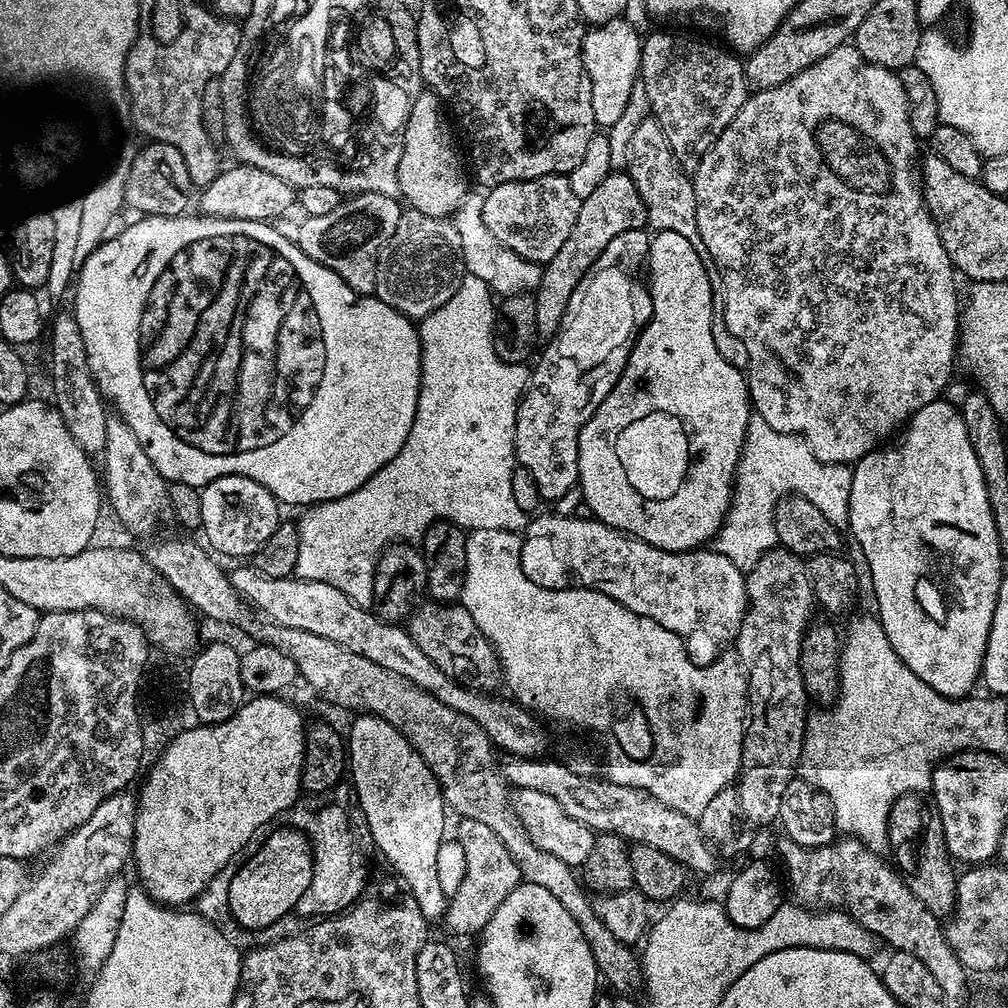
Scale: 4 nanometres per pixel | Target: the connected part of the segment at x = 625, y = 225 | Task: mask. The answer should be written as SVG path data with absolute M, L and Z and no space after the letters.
M624 170L612 171L606 178L606 182L601 182L595 188L594 194L590 194L590 198L581 200L578 222L574 222L574 230L570 230L562 250L558 250L558 254L554 254L554 258L550 258L550 262L543 265L540 284L534 293L538 310L538 334L541 338L551 338L556 335L556 331L562 326L562 314L566 314L566 306L569 305L570 296L577 289L578 282L594 266L594 262L602 254L602 250L606 250L606 246L610 246L610 242L614 242L614 238L618 238L618 234L626 234L626 230L644 228L647 222L646 206L638 194L634 182Z

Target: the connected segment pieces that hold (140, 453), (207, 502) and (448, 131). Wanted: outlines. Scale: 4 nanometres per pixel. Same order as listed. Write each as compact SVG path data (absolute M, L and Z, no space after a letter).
M119 414L109 415L106 422L106 450L102 457L103 489L106 491L106 500L112 503L118 519L124 523L128 532L136 536L148 536L156 528L156 516L169 511L168 485L158 470L154 470L154 462L146 454L142 442L134 438L134 430L126 426L126 422Z
M223 476L214 482L205 484L200 489L202 498L202 522L200 528L206 539L212 543L211 551L213 553L221 552L224 556L248 556L255 557L256 552L274 534L274 530L282 523L281 505L266 491L258 482L254 482L245 476Z
M424 90L411 103L413 104L408 112L408 126L402 133L404 145L399 154L396 175L400 196L408 208L442 220L451 217L462 207L468 199L470 185L464 177L460 152L456 149L455 138L452 137L453 125L442 107L440 97L431 90Z

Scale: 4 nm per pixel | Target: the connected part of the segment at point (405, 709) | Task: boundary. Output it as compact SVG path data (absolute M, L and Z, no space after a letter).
M180 536L160 540L143 549L143 554L154 571L184 597L201 617L209 616L220 624L241 628L246 635L253 636L253 641L282 650L294 661L302 680L326 703L349 708L352 714L375 714L393 724L436 775L436 781L444 792L445 805L451 811L453 808L457 817L490 826L490 830L498 834L502 846L510 850L510 858L514 858L521 877L527 883L550 890L550 894L554 894L554 898L566 906L570 918L578 922L578 930L582 930L582 938L586 938L590 954L594 954L597 973L603 979L604 976L608 979L609 986L613 988L611 991L624 998L636 994L632 992L639 993L642 988L640 956L632 953L633 949L629 945L610 934L595 912L593 899L571 866L562 862L562 858L554 858L554 854L546 854L546 850L536 846L530 834L526 834L512 809L510 785L504 778L498 760L496 764L497 749L482 726L470 718L459 716L450 710L450 706L438 702L438 698L414 686L410 678L402 678L402 674L394 674L394 670L386 670L386 666L370 662L370 658L362 658L362 654L354 654L354 650L346 650L338 646L338 642L330 642L330 638L318 638L318 634L310 634L306 630L265 622L258 615L257 609L236 593L229 573L223 572L211 560L213 557L205 552L194 541L183 540Z

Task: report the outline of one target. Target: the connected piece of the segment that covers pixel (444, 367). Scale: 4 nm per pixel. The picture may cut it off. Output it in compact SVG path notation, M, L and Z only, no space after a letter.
M468 274L465 275L464 281L458 286L454 298L450 298L450 302L446 302L446 306L438 306L438 310L434 310L434 314L430 314L419 321L420 389L418 390L418 406L414 414L414 422L410 426L410 434L406 438L402 450L398 450L398 454L394 454L394 458L390 458L390 462L386 462L386 466L382 466L382 470L378 470L378 474L370 477L361 488L337 500L311 505L305 511L308 513L301 520L298 520L300 546L295 575L299 579L326 582L330 586L342 590L342 594L349 596L355 604L368 606L372 603L372 584L375 582L376 564L379 562L381 553L393 542L419 541L429 526L437 522L457 524L459 528L472 532L478 530L510 530L511 532L523 533L524 529L527 528L530 516L529 513L524 513L523 506L516 501L516 492L512 489L512 471L517 471L518 468L516 462L516 415L518 414L520 398L523 396L525 388L528 387L530 368L527 363L507 364L502 362L502 358L498 358L496 353L497 315L498 304L494 299L492 288L486 286L486 282L482 282L482 278Z

